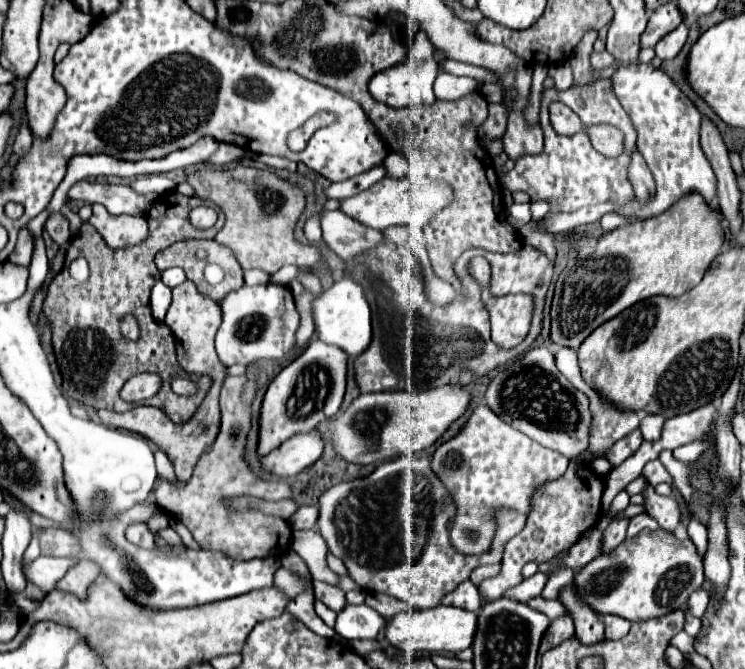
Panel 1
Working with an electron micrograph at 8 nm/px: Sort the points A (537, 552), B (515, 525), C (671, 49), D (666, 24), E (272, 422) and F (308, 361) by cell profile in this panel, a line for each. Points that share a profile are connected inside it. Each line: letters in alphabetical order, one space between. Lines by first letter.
A
B
C
D
E F

